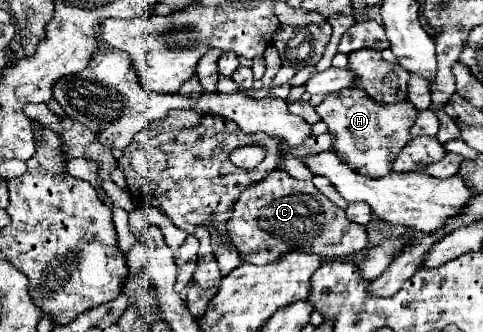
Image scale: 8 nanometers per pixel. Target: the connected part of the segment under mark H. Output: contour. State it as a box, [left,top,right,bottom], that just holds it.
[316,87,418,179]

